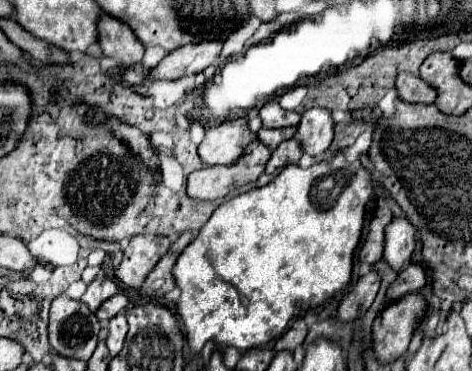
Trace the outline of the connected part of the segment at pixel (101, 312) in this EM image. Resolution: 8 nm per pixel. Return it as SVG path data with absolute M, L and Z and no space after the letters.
M118 293L118 295L114 295L112 299L108 299L108 301L104 301L104 303L100 305L100 309L96 311L96 317L98 317L100 321L112 319L112 317L116 317L126 305L128 305L128 297L122 295L122 293Z

